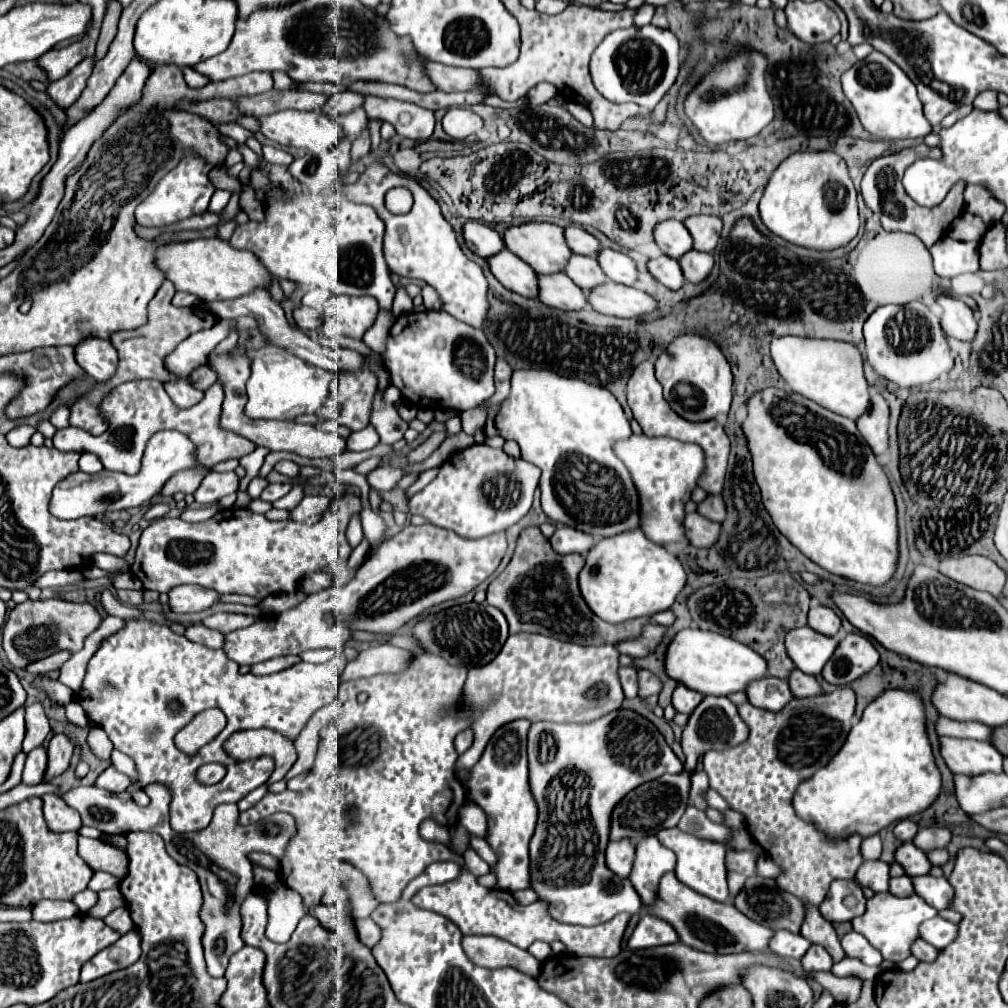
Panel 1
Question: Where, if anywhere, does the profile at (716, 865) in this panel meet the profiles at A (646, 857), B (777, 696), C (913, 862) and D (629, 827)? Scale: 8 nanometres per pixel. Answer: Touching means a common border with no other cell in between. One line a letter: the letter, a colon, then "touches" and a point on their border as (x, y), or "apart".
A: touches (669, 849)
B: apart
C: apart
D: touches (665, 828)

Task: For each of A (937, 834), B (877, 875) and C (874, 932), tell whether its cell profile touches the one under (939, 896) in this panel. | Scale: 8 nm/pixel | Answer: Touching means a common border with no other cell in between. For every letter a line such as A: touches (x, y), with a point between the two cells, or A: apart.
A: apart
B: apart
C: touches (926, 901)

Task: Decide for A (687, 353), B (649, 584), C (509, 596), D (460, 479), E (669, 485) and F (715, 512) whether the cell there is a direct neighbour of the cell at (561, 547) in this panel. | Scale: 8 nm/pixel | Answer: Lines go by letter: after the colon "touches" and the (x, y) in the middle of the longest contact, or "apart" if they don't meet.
A: apart
B: touches (591, 548)
C: touches (562, 553)
D: apart
E: apart
F: apart

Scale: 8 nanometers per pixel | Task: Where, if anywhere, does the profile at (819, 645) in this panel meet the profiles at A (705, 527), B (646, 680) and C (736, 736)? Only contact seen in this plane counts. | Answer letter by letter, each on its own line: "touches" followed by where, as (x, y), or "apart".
A: apart
B: apart
C: apart

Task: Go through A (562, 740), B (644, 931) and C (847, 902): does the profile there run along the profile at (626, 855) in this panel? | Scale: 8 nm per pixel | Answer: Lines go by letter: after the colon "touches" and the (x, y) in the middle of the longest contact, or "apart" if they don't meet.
A: touches (608, 867)
B: apart
C: apart

